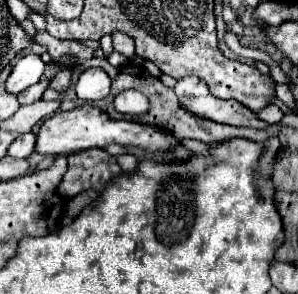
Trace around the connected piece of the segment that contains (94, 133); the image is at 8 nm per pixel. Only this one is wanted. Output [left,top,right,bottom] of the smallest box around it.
[35,104,179,156]

